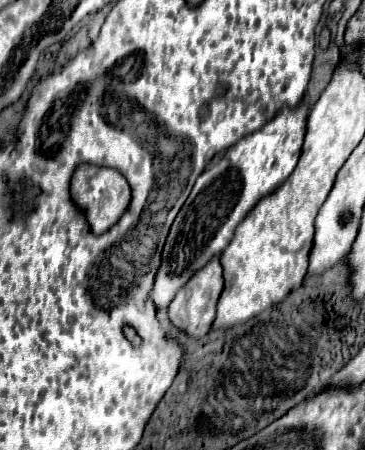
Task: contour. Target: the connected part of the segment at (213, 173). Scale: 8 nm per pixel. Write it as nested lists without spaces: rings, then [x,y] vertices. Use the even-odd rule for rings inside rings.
[[[303,101],[293,109],[279,109],[271,121],[257,129],[257,133],[237,141],[223,153],[217,165],[199,175],[165,241],[161,269],[151,293],[159,309],[173,301],[175,293],[209,261],[209,257],[213,257],[213,253],[223,253],[233,239],[237,223],[243,221],[251,207],[255,207],[261,197],[273,193],[293,173],[301,155],[307,117],[309,107]]]

